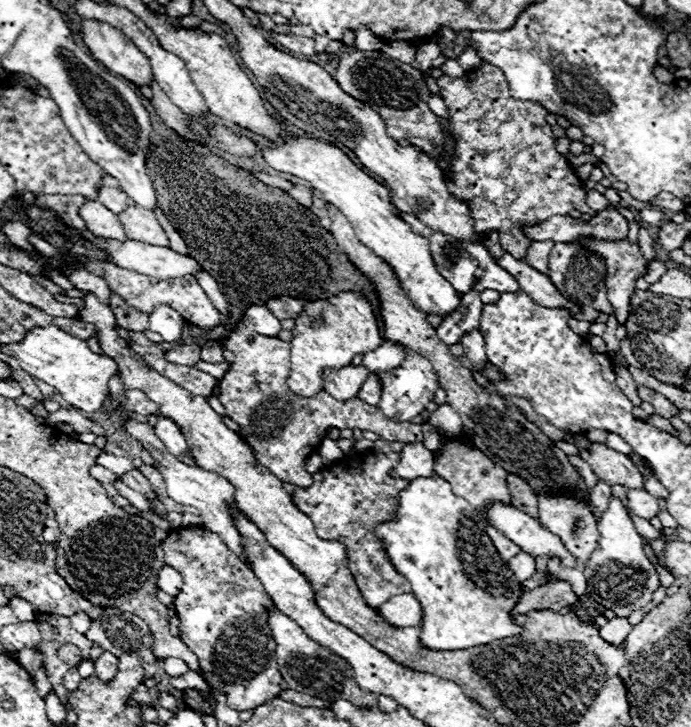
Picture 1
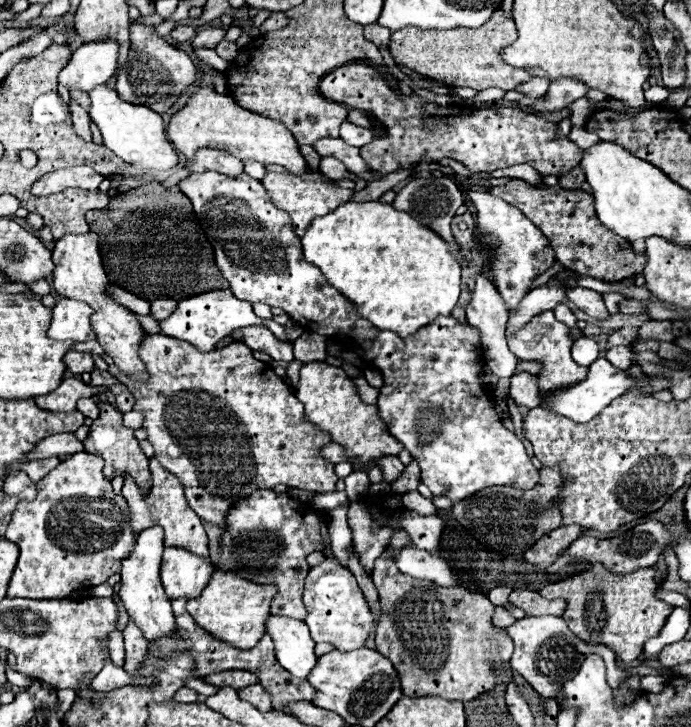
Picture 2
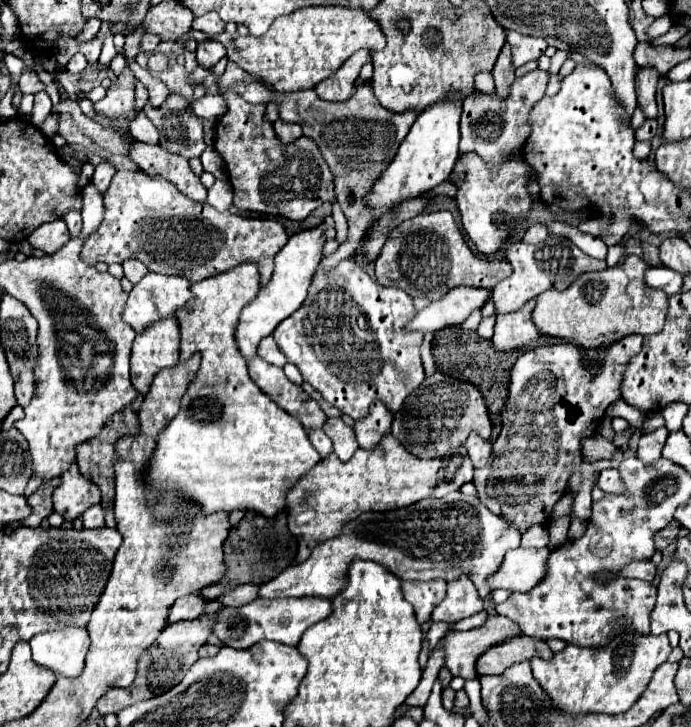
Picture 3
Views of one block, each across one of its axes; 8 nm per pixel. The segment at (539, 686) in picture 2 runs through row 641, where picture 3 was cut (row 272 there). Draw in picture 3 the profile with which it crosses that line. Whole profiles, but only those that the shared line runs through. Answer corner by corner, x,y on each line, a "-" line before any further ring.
548,236
546,240
542,240
538,244
528,244
528,242
522,242
522,240
514,242
506,250
506,260
512,264
514,272
506,280
498,282
492,290
492,300
496,304
496,314
498,312
512,312
512,310
522,308
530,298
542,294
544,290
550,290
550,288
564,290
582,272
604,270
606,268
604,260
596,260
596,258
584,254
568,238
560,238
560,236

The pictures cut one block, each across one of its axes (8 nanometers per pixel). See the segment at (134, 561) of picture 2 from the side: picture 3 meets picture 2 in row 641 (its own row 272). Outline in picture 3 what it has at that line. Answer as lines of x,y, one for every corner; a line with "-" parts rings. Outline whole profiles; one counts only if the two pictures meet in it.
148,272
128,294
122,318
126,324
130,324
136,332
142,332
150,322
156,322
168,314
174,314
180,306
184,306
192,298
190,282
182,276
164,276
156,272

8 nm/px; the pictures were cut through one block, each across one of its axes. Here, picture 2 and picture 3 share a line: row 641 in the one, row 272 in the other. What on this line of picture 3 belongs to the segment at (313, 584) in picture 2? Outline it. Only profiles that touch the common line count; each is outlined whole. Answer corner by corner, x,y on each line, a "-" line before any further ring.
344,258
332,270
324,270
322,266
316,268
304,304
292,316
282,320
272,336
288,362
300,370
302,378
312,384
312,388
320,392
328,404
356,420
368,414
368,406
374,400
386,402
392,412
400,410
406,396
424,380
424,368
420,362
422,334
404,334
404,324
414,314
412,298
404,290
378,284
364,268
352,262
352,258

